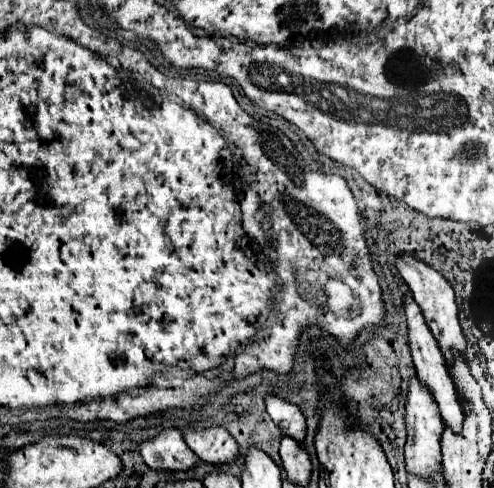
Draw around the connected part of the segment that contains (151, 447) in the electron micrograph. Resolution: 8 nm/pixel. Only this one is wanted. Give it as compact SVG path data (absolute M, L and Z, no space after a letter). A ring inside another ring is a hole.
M162 430L156 438L140 444L140 454L144 462L154 470L166 472L186 472L198 464L196 454L186 446L180 430Z

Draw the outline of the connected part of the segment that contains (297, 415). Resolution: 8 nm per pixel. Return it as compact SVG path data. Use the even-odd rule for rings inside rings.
M268 396L266 398L266 410L268 410L270 418L274 420L274 424L282 430L284 436L296 440L300 446L304 444L306 422L304 422L304 416L302 416L298 406L288 404L276 396Z

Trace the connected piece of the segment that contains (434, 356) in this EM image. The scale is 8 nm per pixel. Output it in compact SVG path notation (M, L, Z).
M410 292L404 296L404 310L406 310L406 318L408 318L408 336L410 336L410 348L412 348L412 358L414 358L414 366L416 366L418 378L420 378L422 386L432 394L434 402L438 404L442 424L448 426L454 434L460 434L462 422L464 422L464 414L460 410L460 404L456 402L456 390L452 386L452 378L448 376L448 370L444 366L444 358L440 358L440 350L436 348L436 340L432 338L432 332L428 330L424 318L420 314L420 308L414 302Z

